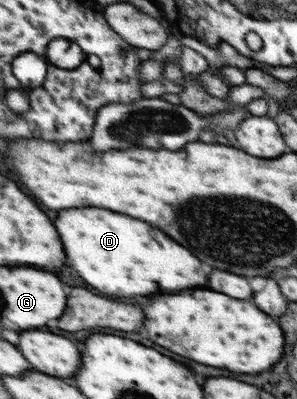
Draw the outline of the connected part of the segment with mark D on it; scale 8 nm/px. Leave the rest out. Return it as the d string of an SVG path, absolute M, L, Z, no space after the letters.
M95 206L71 208L59 212L55 226L63 238L67 262L85 282L101 292L113 296L147 296L205 284L205 272L195 256L157 228L125 214Z

